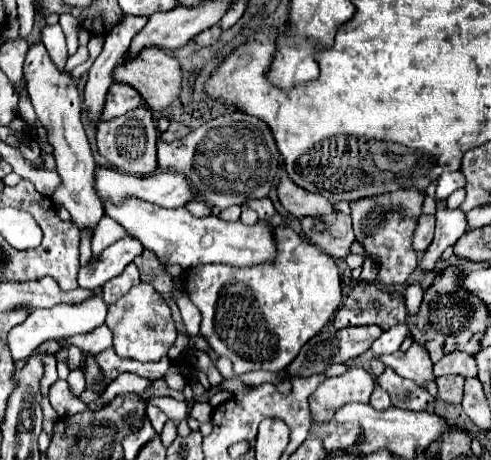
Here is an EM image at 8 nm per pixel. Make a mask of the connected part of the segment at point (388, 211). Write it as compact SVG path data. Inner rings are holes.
M417 188L391 192L385 196L371 196L359 202L351 204L351 218L353 218L353 230L357 240L365 246L367 254L377 258L381 262L381 272L377 280L383 286L399 286L409 280L409 274L417 266L415 250L411 248L411 232L417 224L417 218L421 214L421 202L423 192L417 192Z

